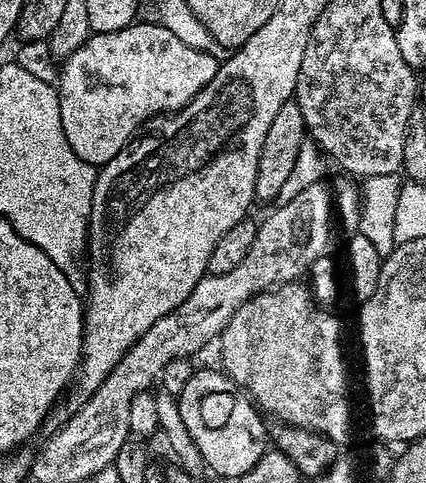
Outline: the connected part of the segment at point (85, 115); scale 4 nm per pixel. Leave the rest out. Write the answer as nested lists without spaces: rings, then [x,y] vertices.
[[[133,22],[117,32],[97,32],[89,35],[87,42],[78,46],[62,62],[60,72],[60,113],[66,142],[82,158],[82,162],[103,166],[114,158],[139,133],[142,125],[152,117],[185,108],[214,78],[218,61],[208,52],[186,46],[182,38],[170,34],[166,26],[147,22]]]

